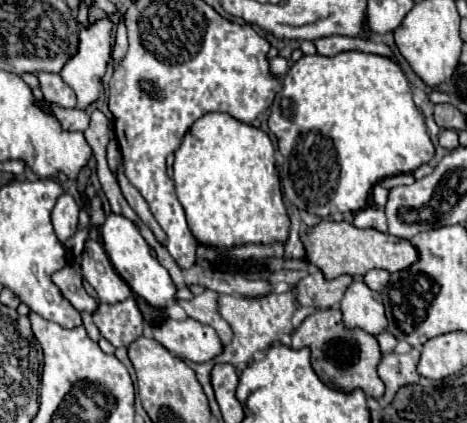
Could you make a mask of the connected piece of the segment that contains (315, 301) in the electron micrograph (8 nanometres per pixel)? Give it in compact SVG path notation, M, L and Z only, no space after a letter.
M311 270L307 278L297 284L297 300L299 306L309 310L331 308L341 300L347 286L353 282L353 276L345 274L333 280L327 280L321 270Z

